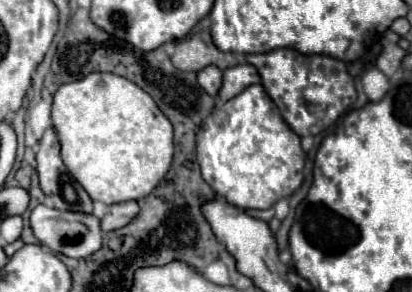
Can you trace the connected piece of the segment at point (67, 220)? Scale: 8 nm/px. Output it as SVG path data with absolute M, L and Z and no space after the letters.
M41 203L31 211L29 223L31 223L33 235L39 239L39 243L45 245L47 249L51 249L53 253L83 259L83 257L89 257L91 253L99 251L101 227L99 227L99 219L93 217L93 215L73 213L73 211L59 211L59 209L53 209L53 207L47 207L47 205Z

